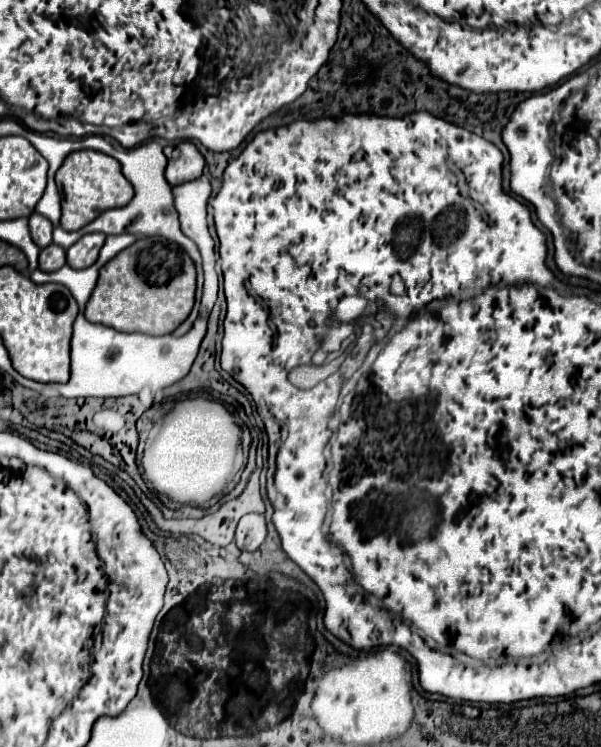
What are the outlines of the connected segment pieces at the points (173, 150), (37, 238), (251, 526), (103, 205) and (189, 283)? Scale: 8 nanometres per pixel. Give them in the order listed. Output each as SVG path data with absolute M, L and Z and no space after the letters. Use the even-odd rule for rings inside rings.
M180 141L176 145L164 147L164 155L168 157L166 179L170 185L180 185L186 181L194 181L202 175L204 157L190 141Z
M38 213L30 215L30 235L38 247L46 247L52 243L52 229L54 227L46 217L42 217Z
M248 513L240 519L236 529L236 545L246 551L256 551L268 535L266 517L260 513Z
M90 149L74 151L64 159L62 167L56 171L56 185L62 193L60 227L66 231L78 231L80 227L94 221L100 213L114 207L124 207L134 197L132 185L120 171L120 163L114 157Z
M138 237L100 269L100 279L84 309L84 317L124 333L166 335L190 315L194 291L194 261L180 245L164 237Z

